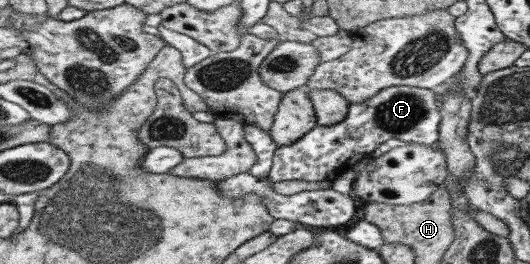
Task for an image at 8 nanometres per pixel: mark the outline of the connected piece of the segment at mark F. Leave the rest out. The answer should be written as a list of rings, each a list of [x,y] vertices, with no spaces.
[[[410,86],[383,89],[367,101],[349,104],[348,114],[341,123],[327,127],[316,126],[304,133],[299,141],[278,147],[267,178],[271,182],[334,180],[389,139],[399,139],[411,144],[435,145],[439,139],[442,118],[440,109],[432,90]]]

